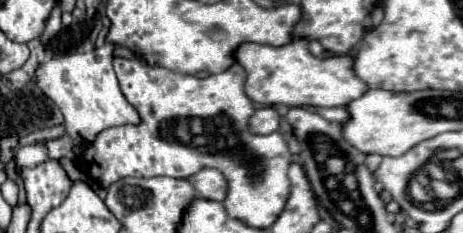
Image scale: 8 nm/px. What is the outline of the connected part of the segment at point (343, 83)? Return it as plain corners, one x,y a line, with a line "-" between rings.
307,39
291,41
283,47
243,43
233,53
235,61
247,71
245,93
251,101
259,105
317,105
317,107
345,107
353,99
359,99
367,85
351,69
351,57
335,55
327,59
317,59
307,49

